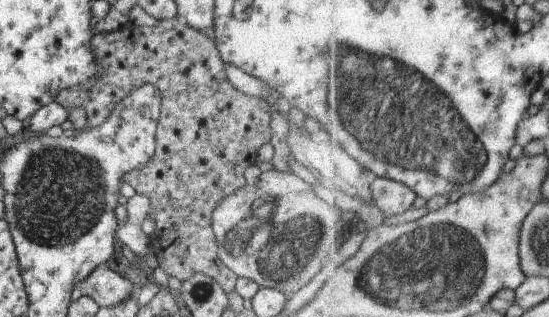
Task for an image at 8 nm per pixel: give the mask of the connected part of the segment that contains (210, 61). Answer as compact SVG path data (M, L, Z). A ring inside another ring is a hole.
M175 16L160 20L156 27L137 27L136 33L134 27L122 31L94 32L89 49L99 68L99 76L88 79L87 88L79 84L61 90L54 102L68 111L73 107L82 107L86 114L86 126L92 128L105 121L113 106L121 99L120 75L128 75L128 90L134 90L145 82L159 90L161 107L153 157L144 165L126 173L122 180L132 187L135 194L147 196L150 201L148 214L154 224L150 249L156 256L158 266L164 269L168 277L184 281L193 274L205 274L216 281L224 294L234 291L238 275L228 270L216 255L217 244L211 230L211 214L220 201L245 185L244 170L254 164L258 152L270 146L270 105L262 98L246 96L234 90L225 79L224 63L219 59L215 43L206 35L187 27ZM134 71L140 73L140 81L136 81Z

